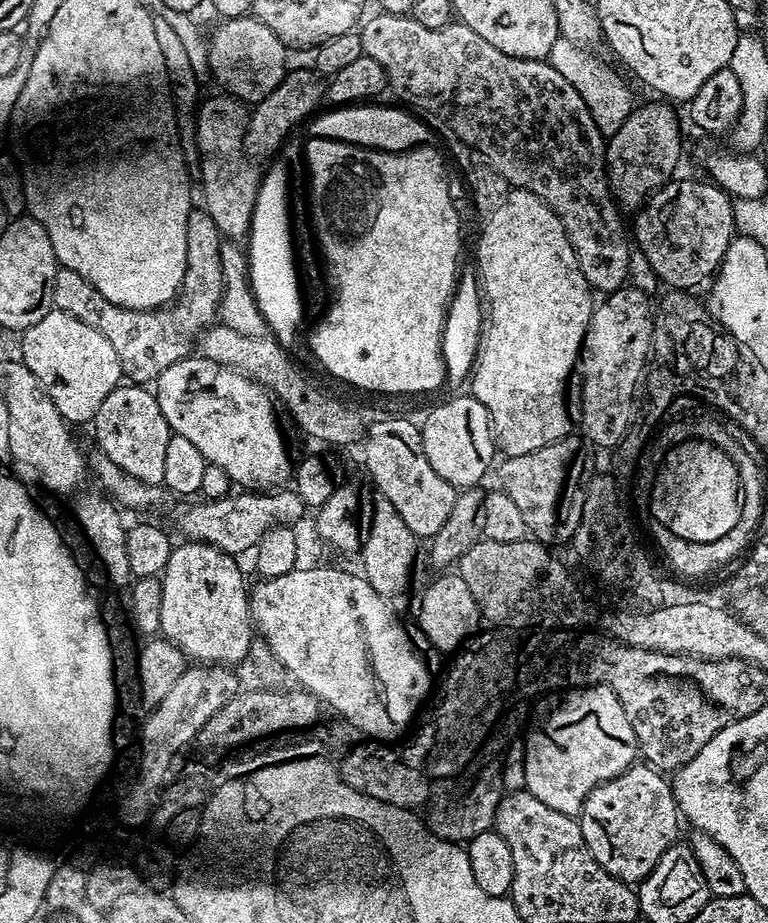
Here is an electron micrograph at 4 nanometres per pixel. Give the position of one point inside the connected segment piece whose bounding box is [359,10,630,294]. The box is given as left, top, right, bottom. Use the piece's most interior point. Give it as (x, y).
(520, 115)

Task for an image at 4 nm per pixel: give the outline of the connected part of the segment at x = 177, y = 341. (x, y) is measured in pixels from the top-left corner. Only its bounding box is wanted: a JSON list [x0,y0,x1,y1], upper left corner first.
[106,211,224,385]

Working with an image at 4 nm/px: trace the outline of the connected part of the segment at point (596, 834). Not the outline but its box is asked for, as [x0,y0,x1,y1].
[579,766,682,886]

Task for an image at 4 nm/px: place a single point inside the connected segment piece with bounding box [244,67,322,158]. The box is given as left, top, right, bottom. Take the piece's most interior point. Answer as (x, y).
(295, 98)

